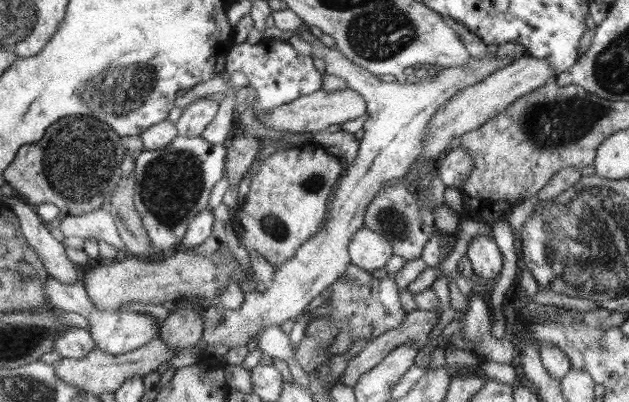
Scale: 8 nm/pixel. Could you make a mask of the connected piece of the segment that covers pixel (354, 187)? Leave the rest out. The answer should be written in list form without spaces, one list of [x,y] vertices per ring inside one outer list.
[[[302,25],[296,32],[298,37],[312,45],[312,57],[316,56],[325,61],[325,73],[342,77],[347,81],[348,88],[365,98],[368,117],[362,127],[364,135],[359,141],[358,157],[352,165],[347,165],[332,191],[330,209],[323,228],[310,239],[304,240],[296,253],[275,271],[272,285],[266,288],[266,291],[246,292],[238,309],[219,310],[214,306],[205,308],[203,336],[197,345],[190,349],[202,357],[206,357],[204,347],[207,345],[217,346],[220,352],[236,346],[246,346],[250,337],[257,337],[257,333],[264,327],[279,327],[287,319],[294,320],[314,297],[342,277],[351,263],[351,237],[363,228],[368,204],[387,181],[402,179],[413,168],[413,163],[419,160],[431,117],[455,93],[482,81],[488,74],[513,62],[509,56],[482,59],[471,57],[464,65],[441,69],[436,77],[428,76],[418,83],[385,82],[344,57],[337,48],[330,48],[318,36],[313,35],[309,27]]]

